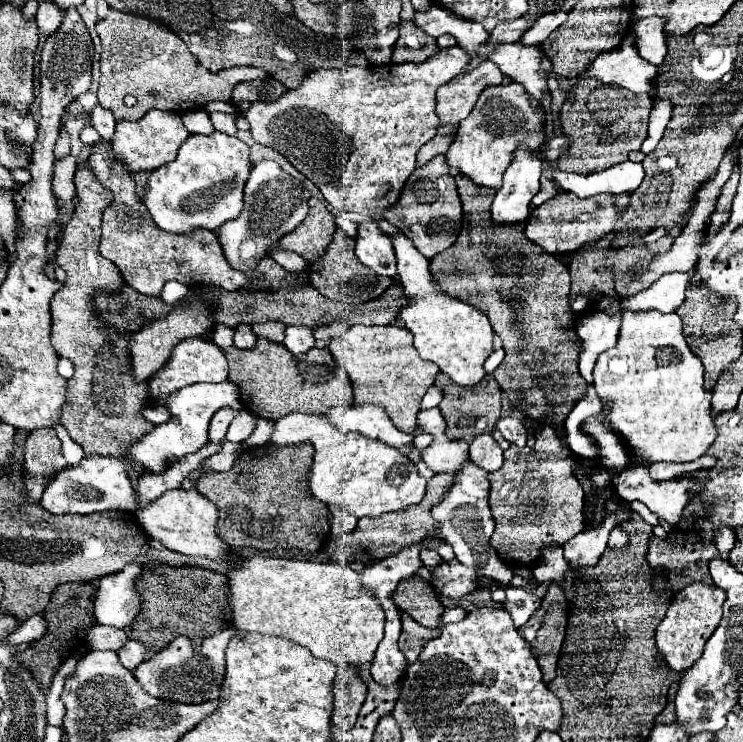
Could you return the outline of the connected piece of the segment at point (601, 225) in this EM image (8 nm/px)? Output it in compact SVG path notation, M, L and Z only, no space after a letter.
M558 192L550 202L544 202L532 210L524 232L526 238L542 246L544 252L550 252L552 256L568 256L612 232L614 224L628 208L628 202L630 194L598 194L579 199L570 192Z

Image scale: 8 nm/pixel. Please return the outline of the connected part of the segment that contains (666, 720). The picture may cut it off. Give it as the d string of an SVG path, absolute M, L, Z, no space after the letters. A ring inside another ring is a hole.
M668 700L666 708L658 714L658 718L654 720L654 726L660 726L660 724L672 724L676 720L674 716L674 700Z

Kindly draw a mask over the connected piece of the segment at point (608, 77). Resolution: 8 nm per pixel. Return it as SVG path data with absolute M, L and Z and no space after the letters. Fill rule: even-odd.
M630 36L614 50L594 58L586 70L578 74L580 80L596 78L604 84L616 84L632 92L650 92L656 78L656 66L650 66L640 54Z

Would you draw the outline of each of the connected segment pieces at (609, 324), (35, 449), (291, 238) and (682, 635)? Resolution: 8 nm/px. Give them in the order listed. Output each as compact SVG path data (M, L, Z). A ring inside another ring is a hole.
M594 312L576 322L576 332L582 342L580 374L586 378L586 382L592 384L592 368L598 354L616 346L620 320L620 314L618 318L614 318L614 314L608 316L604 312Z
M38 428L30 432L24 446L24 496L32 502L40 502L46 484L50 484L54 474L66 470L66 466L62 442L58 440L54 428Z
M310 198L310 212L304 218L304 222L296 230L286 234L286 238L274 242L274 248L270 248L270 252L274 250L296 252L302 258L306 258L308 264L314 264L318 262L318 258L322 258L322 254L326 254L328 242L334 238L334 232L336 232L334 216L320 200Z
M700 582L686 586L682 592L674 596L664 620L656 628L656 646L672 670L682 672L702 656L706 638L710 638L710 634L714 634L714 630L720 624L722 604L724 604L724 590Z

